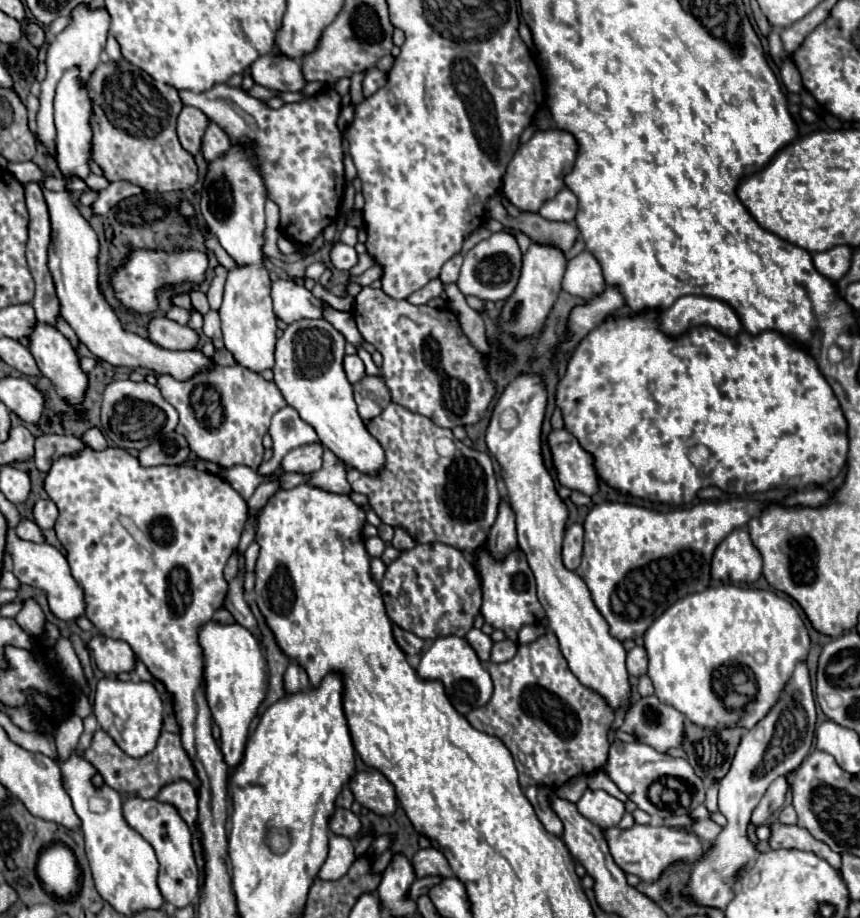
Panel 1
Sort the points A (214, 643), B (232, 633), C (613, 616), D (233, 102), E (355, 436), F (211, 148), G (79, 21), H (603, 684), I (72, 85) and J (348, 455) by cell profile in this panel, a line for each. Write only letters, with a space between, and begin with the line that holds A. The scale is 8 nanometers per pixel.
A B
C
D
E J
F
G
H
I

